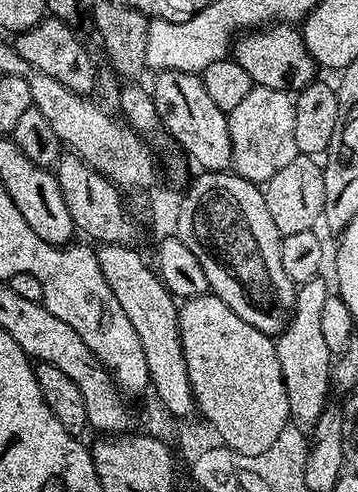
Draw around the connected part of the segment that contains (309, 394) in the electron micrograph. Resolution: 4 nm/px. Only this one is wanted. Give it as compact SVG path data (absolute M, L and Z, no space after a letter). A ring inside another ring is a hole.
M316 278L298 285L295 294L295 308L291 321L275 340L275 353L281 362L281 374L285 382L285 394L289 398L291 420L303 430L310 429L329 407L327 391L332 391L331 366L333 353L325 343L321 331L321 313L329 288L323 278Z

